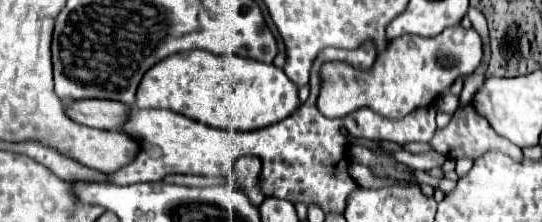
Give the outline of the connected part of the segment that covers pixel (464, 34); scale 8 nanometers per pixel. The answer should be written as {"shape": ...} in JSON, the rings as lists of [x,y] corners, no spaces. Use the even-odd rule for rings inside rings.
{"shape":[[[455,25],[443,29],[435,37],[403,35],[387,43],[371,69],[359,71],[343,61],[323,63],[317,109],[329,119],[343,117],[363,107],[369,107],[387,119],[403,119],[419,107],[433,105],[435,99],[455,83],[457,77],[473,73],[479,61],[481,39],[475,29],[463,29],[461,25]]]}

